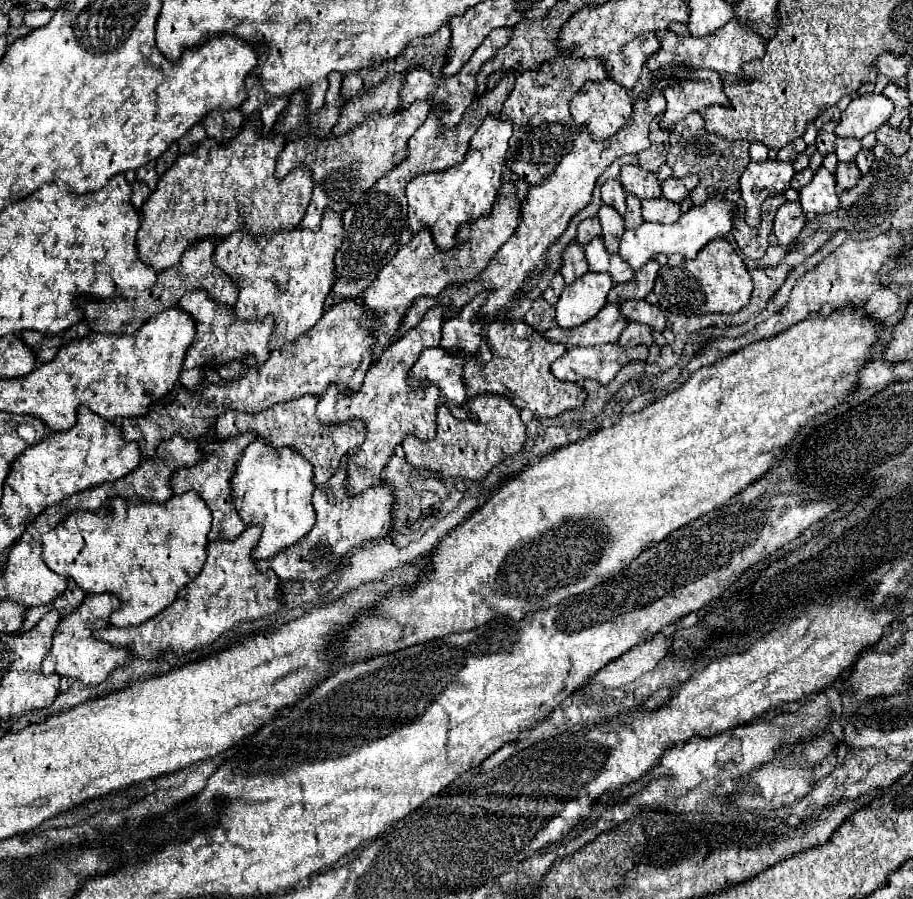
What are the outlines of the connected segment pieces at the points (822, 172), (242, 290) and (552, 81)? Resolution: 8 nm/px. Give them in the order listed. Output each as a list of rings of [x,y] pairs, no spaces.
[[[819,168],[811,180],[801,192],[799,202],[805,214],[827,214],[839,208],[839,196],[837,196],[837,182],[835,176],[827,168]]]
[[[327,210],[319,232],[297,226],[287,232],[253,236],[241,228],[217,244],[213,262],[239,284],[235,314],[247,320],[263,318],[267,314],[275,318],[269,342],[271,350],[301,336],[323,316],[325,298],[335,284],[335,254],[345,238],[341,218],[339,212]]]
[[[555,58],[547,64],[541,64],[539,70],[519,72],[515,88],[503,102],[501,119],[513,124],[508,152],[516,152],[515,146],[518,142],[521,144],[519,160],[511,162],[511,170],[521,180],[527,180],[529,184],[543,184],[549,174],[553,174],[559,160],[573,150],[573,142],[581,134],[581,128],[575,124],[569,112],[569,102],[587,80],[601,78],[605,78],[605,70],[599,58]]]

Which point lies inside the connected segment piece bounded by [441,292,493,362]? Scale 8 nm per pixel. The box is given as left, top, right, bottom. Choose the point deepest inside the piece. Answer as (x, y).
(462, 332)

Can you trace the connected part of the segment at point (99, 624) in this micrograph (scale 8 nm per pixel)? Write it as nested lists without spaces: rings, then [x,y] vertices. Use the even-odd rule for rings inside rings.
[[[87,594],[85,600],[81,602],[81,606],[61,620],[61,624],[55,632],[55,638],[53,638],[53,646],[43,660],[41,672],[43,674],[53,674],[55,672],[59,676],[79,680],[87,686],[97,686],[115,668],[121,668],[131,658],[131,648],[113,646],[109,642],[93,638],[93,630],[109,626],[109,616],[111,616],[111,612],[119,610],[119,606],[121,606],[121,600],[113,594]]]

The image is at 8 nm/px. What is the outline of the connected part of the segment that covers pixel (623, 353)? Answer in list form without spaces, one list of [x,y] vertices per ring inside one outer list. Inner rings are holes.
[[[601,344],[601,346],[571,346],[567,348],[565,356],[555,360],[551,372],[559,380],[579,382],[583,378],[593,378],[601,384],[609,384],[615,374],[631,360],[645,360],[647,346],[621,346]]]

